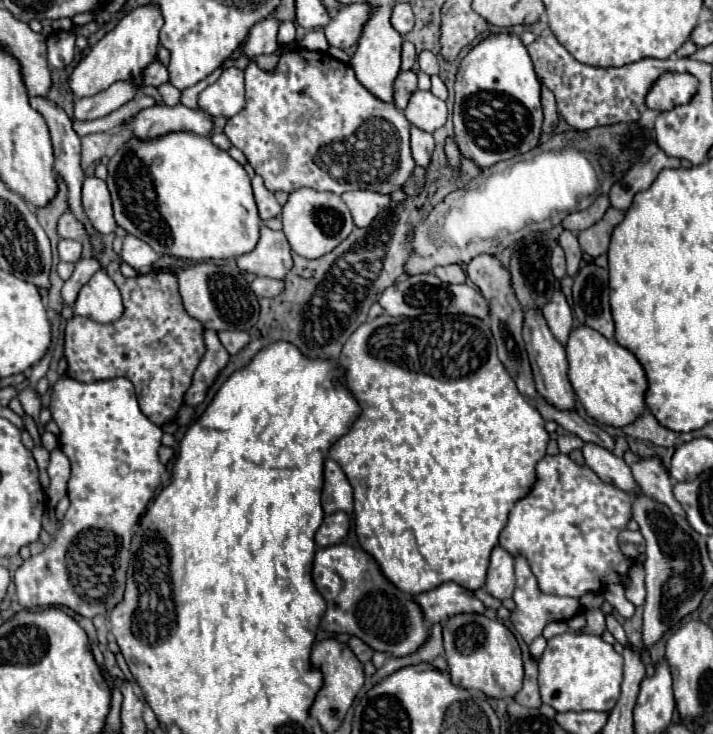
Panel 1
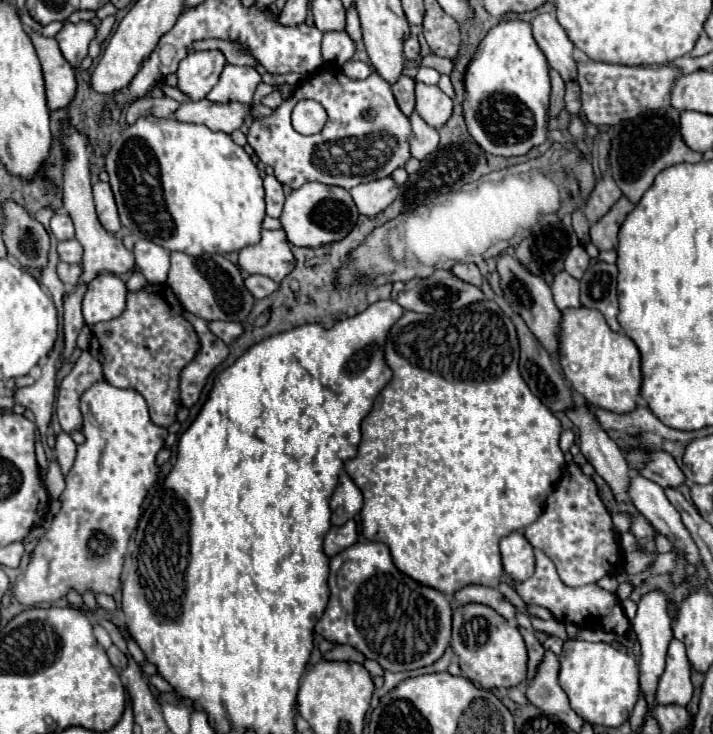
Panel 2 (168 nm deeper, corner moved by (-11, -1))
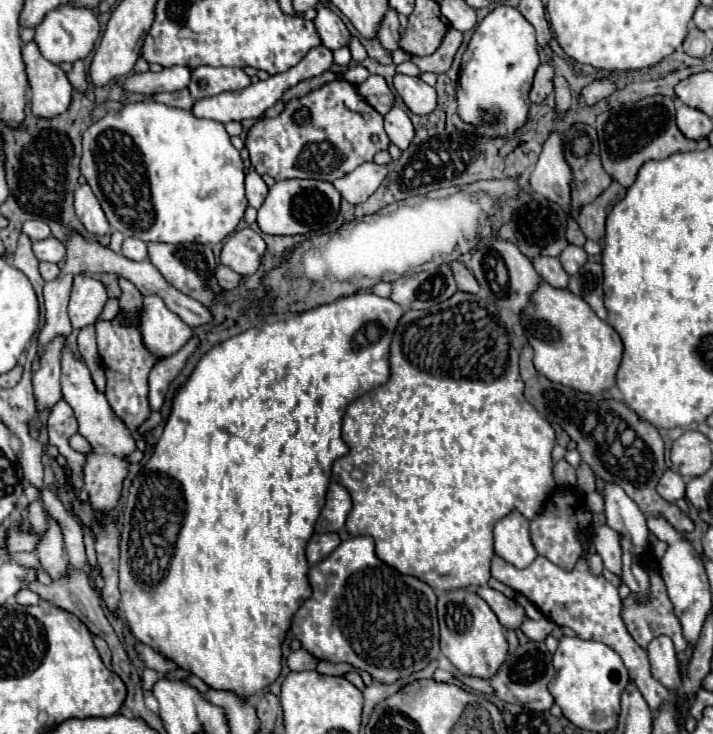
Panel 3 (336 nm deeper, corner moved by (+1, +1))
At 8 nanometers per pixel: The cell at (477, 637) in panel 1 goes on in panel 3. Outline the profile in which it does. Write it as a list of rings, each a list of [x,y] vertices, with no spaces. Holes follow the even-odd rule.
[[[470,589],[440,593],[438,621],[440,621],[440,649],[462,675],[490,679],[498,673],[500,665],[508,657],[506,629],[500,625],[498,617],[484,599],[480,599]]]

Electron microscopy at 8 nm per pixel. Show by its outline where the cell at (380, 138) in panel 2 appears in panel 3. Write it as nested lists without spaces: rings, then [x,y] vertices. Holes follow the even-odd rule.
[[[332,81],[332,83],[326,83],[326,85],[322,85],[320,89],[316,89],[316,91],[310,91],[308,95],[302,95],[302,97],[296,97],[296,99],[292,99],[292,101],[288,101],[286,103],[286,107],[284,107],[284,111],[278,115],[278,117],[274,117],[274,119],[268,119],[268,117],[262,117],[262,119],[258,119],[252,127],[250,127],[250,131],[248,131],[248,135],[246,135],[246,149],[250,151],[250,163],[254,165],[254,169],[260,173],[260,175],[270,175],[270,177],[274,177],[276,181],[282,181],[282,179],[318,179],[318,181],[336,181],[336,179],[340,179],[340,177],[344,177],[344,175],[348,175],[348,173],[352,173],[356,167],[360,167],[362,163],[368,163],[368,161],[372,161],[374,159],[374,155],[378,153],[378,151],[384,151],[384,149],[388,149],[388,145],[390,145],[390,139],[388,139],[388,135],[386,135],[386,131],[384,131],[384,117],[358,93],[358,87],[356,85],[352,85],[352,83],[348,83],[348,81]],[[286,107],[310,107],[310,113],[312,113],[312,119],[302,127],[302,125],[294,125],[288,117],[286,117]]]

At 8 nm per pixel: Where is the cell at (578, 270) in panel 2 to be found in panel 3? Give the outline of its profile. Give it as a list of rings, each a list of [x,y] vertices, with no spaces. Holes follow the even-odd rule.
[[[568,245],[562,253],[560,253],[560,263],[564,267],[564,271],[568,275],[574,275],[584,263],[586,263],[586,251],[582,247],[576,247],[576,245]]]

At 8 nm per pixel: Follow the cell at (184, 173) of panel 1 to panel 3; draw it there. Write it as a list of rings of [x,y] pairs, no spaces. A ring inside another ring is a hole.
[[[138,101],[138,103],[126,103],[120,111],[110,111],[106,117],[102,117],[94,125],[90,125],[84,131],[82,143],[84,143],[84,153],[82,153],[80,171],[88,179],[88,185],[92,187],[94,195],[98,197],[98,201],[108,217],[110,227],[120,231],[126,237],[136,237],[146,243],[162,241],[162,243],[172,243],[172,245],[180,245],[180,243],[214,245],[214,243],[224,241],[224,237],[230,235],[238,227],[238,223],[244,219],[244,211],[248,207],[248,199],[246,199],[246,191],[244,191],[244,165],[242,165],[238,149],[230,143],[230,137],[228,137],[224,125],[218,121],[196,119],[190,111],[174,109],[174,107],[156,103],[156,101]]]

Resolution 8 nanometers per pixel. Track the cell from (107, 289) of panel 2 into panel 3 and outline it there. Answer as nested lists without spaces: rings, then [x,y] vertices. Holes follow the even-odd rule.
[[[78,275],[70,295],[70,305],[68,305],[72,327],[82,329],[86,325],[92,325],[100,317],[106,301],[108,301],[108,295],[102,281],[92,279],[88,275]]]

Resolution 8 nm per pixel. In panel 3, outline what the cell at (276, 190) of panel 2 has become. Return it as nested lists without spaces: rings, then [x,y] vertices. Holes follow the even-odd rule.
[[[250,171],[246,175],[246,197],[248,197],[248,203],[254,209],[260,209],[260,205],[266,199],[266,195],[268,195],[268,185],[264,183],[264,179],[256,171]]]

